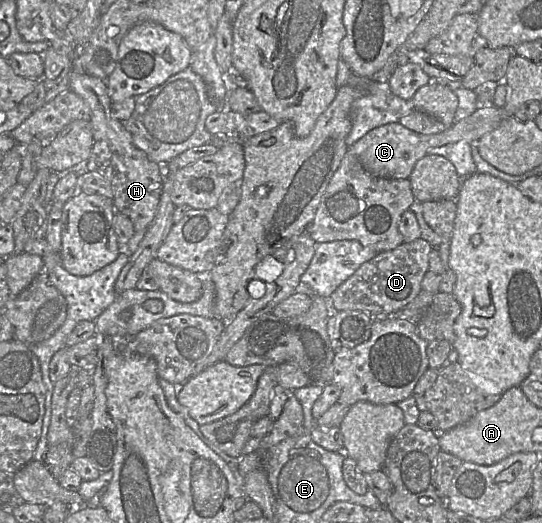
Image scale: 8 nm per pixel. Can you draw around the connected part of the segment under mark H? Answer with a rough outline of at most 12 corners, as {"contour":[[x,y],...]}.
{"contour":[[74,71],[92,111],[87,170],[114,188],[135,231],[154,221],[162,167],[112,115],[105,80]]}

